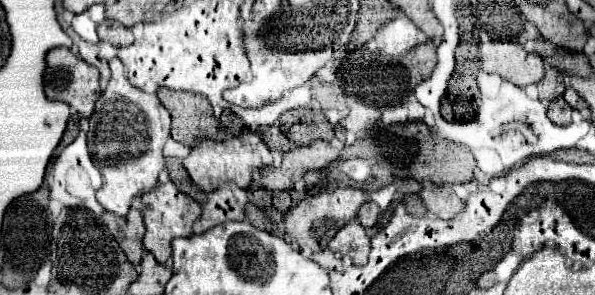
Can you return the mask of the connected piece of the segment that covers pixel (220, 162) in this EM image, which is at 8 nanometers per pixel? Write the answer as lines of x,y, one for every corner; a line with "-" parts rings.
255,135
233,137
229,141
209,141
209,139
197,141
195,147
191,149
191,155
183,161
193,183
199,185
201,191
205,191
205,193
215,191
217,185
223,181
233,181
241,189
247,189
251,185
253,171
269,167
271,163
273,163
273,155
271,155
269,147

